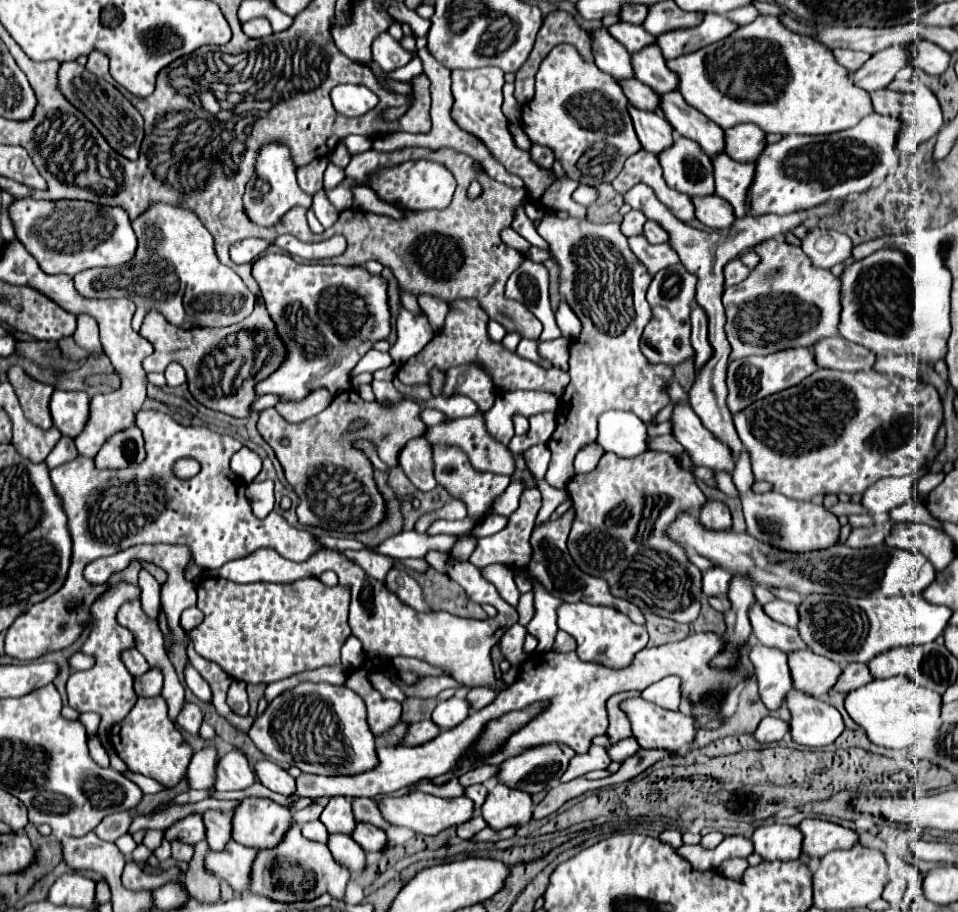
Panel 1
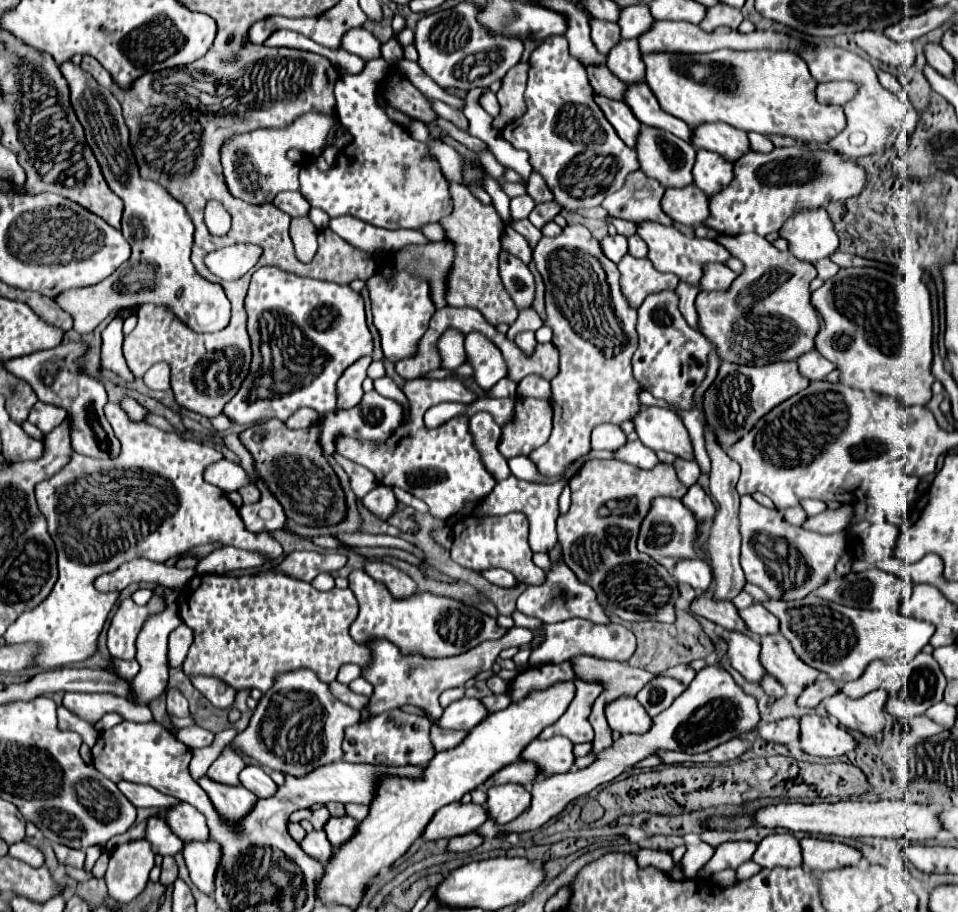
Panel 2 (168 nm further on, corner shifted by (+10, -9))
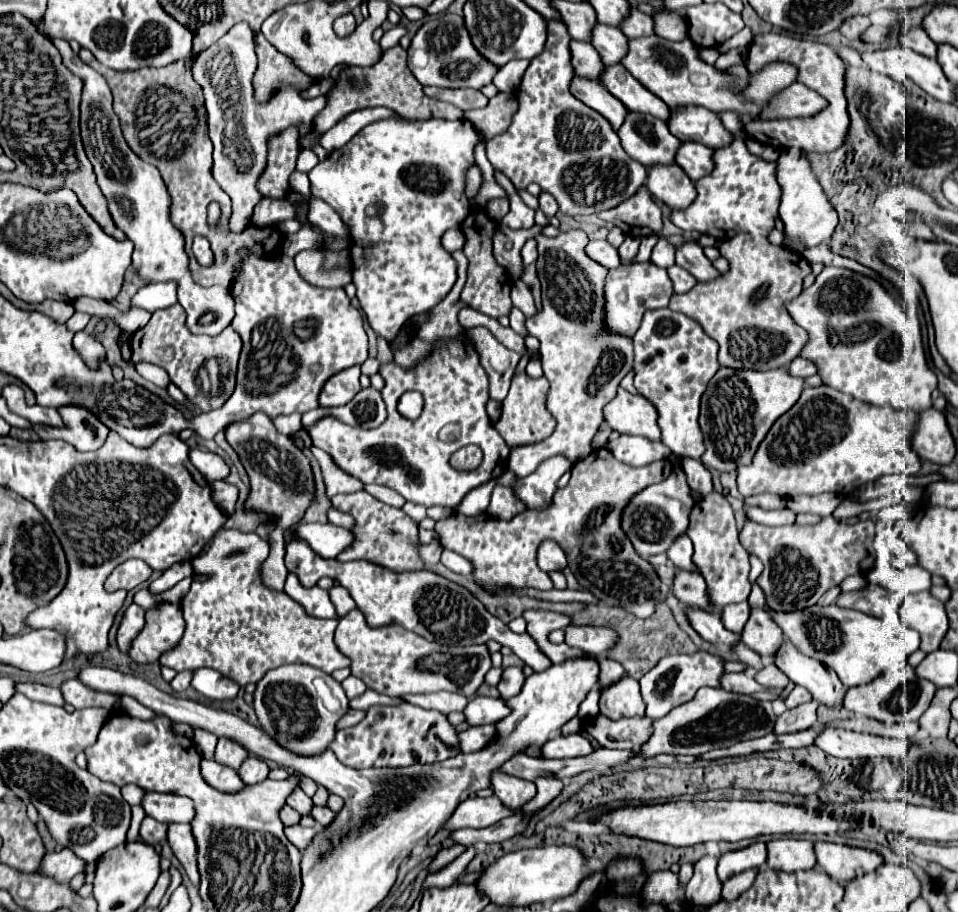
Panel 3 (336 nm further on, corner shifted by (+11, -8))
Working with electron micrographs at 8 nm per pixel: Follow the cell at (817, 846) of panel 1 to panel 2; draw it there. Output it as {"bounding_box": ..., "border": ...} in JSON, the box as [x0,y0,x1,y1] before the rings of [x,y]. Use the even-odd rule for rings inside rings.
{"bounding_box":[799,837,861,877],"border":[[[803,837],[799,843],[803,849],[803,865],[813,869],[815,877],[823,871],[839,869],[845,865],[857,865],[861,859],[861,853],[857,849],[839,841]]]}

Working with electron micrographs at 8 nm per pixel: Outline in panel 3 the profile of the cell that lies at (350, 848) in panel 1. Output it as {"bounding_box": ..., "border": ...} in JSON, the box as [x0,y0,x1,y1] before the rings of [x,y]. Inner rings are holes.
{"bounding_box":[284,824,316,850],"border":[[[294,824],[294,826],[286,826],[284,834],[298,850],[304,850],[304,846],[308,846],[308,842],[312,842],[312,838],[316,836],[316,828],[304,828],[300,824]]]}

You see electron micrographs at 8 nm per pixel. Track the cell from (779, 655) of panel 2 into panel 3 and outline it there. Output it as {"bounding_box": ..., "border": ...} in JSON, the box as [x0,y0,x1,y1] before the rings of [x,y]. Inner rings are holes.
{"bounding_box":[740,608,784,656],"border":[[[752,608],[752,614],[740,634],[740,640],[760,656],[776,656],[776,650],[784,642],[784,634],[780,626],[772,620],[772,616],[762,608]]]}

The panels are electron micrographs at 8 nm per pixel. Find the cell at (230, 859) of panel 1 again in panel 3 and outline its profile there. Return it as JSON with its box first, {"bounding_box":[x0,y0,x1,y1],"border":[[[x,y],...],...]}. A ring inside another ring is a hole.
{"bounding_box":[168,824,200,886],"border":[[[168,824],[168,844],[174,852],[174,856],[184,866],[188,878],[192,884],[198,886],[200,874],[196,870],[196,842],[192,838],[192,830],[188,824]]]}

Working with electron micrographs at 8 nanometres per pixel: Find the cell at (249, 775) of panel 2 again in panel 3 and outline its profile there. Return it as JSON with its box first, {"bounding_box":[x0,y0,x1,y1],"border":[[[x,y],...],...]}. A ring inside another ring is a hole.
{"bounding_box":[238,756,270,784],"border":[[[248,756],[242,762],[242,766],[238,768],[238,774],[240,774],[244,784],[262,782],[264,778],[268,778],[268,772],[270,772],[270,768],[266,766],[266,762],[262,758],[256,758],[256,756]]]}

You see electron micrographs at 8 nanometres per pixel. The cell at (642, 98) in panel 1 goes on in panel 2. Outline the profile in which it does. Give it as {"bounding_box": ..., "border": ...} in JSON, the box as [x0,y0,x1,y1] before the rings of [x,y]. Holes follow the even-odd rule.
{"bounding_box":[587,67,627,101],"border":[[[587,67],[587,75],[589,75],[589,81],[597,95],[625,101],[627,85],[623,81],[619,81],[607,67]]]}

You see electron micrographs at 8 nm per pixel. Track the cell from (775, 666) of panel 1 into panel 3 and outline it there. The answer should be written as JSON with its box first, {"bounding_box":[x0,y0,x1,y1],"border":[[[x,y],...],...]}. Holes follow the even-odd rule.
{"bounding_box":[686,606,740,648],"border":[[[688,606],[686,618],[690,626],[708,642],[724,642],[728,648],[732,648],[736,642],[740,642],[740,636],[724,630],[720,614],[718,612],[708,612],[696,606]]]}

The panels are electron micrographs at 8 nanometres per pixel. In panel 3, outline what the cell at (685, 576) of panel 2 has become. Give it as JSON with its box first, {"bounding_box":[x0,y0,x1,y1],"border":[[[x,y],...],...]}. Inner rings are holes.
{"bounding_box":[668,534,696,570],"border":[[[686,534],[676,538],[676,542],[668,550],[668,558],[674,562],[676,568],[696,570],[696,566],[692,566],[692,540]]]}

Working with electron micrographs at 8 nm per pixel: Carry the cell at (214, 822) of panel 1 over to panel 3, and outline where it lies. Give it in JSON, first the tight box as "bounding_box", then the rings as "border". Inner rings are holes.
{"bounding_box":[142,792,194,822],"border":[[[146,792],[142,798],[142,808],[146,816],[158,822],[190,822],[194,816],[194,806],[188,798],[180,798],[174,794],[160,794],[160,792]]]}

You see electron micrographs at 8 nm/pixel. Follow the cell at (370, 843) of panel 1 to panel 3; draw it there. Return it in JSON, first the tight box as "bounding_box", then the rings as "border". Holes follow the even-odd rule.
{"bounding_box":[310,806,336,826],"border":[[[312,806],[310,816],[312,816],[316,822],[320,822],[322,826],[328,826],[328,822],[332,822],[332,816],[336,816],[336,814],[334,814],[330,808],[326,808],[326,806]]]}

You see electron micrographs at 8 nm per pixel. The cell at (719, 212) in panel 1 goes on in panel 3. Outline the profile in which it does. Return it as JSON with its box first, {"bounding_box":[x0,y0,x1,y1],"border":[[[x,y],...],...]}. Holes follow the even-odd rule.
{"bounding_box":[646,164,696,210],"border":[[[678,164],[650,166],[646,186],[658,200],[668,204],[670,210],[688,206],[688,202],[696,198],[696,188],[692,180],[688,178],[688,174],[684,174],[684,170]]]}

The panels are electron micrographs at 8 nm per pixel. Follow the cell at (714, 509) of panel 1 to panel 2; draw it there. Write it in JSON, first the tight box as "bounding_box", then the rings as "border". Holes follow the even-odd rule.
{"bounding_box":[683,485,717,523],"border":[[[691,485],[689,487],[689,491],[683,497],[683,505],[689,507],[689,511],[693,511],[697,523],[711,521],[715,517],[715,513],[717,513],[711,497],[705,495],[705,491],[699,485]]]}

